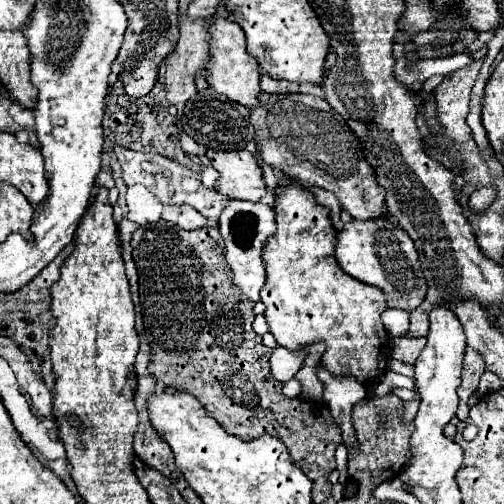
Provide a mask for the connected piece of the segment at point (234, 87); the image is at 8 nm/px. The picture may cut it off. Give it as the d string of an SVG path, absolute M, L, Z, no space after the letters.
M215 20L209 26L209 60L205 66L205 78L209 86L213 86L219 94L225 94L229 100L239 102L247 108L255 108L259 104L257 96L261 92L259 88L259 64L253 60L253 56L247 54L245 50L245 34L239 24L231 20Z

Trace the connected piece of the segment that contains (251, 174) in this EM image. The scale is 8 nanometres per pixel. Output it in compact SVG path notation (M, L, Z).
M207 150L205 154L211 160L211 166L219 172L215 190L227 198L259 202L265 194L263 172L257 160L247 150Z

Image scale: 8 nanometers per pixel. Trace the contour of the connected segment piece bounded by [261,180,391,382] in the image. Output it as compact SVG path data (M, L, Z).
M283 180L275 190L275 234L265 242L263 248L263 262L267 270L267 284L261 290L261 302L267 306L265 318L269 324L269 332L275 336L277 344L289 350L307 348L315 342L325 342L327 352L321 358L325 370L337 376L355 376L359 382L373 382L383 376L387 370L387 362L391 358L389 336L381 322L381 312L387 308L385 296L341 270L333 252L337 230L331 224L329 210L315 202L315 196L303 188L295 180Z

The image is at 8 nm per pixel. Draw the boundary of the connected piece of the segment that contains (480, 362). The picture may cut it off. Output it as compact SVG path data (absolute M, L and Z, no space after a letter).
M465 348L465 354L463 354L463 370L461 370L461 386L459 386L459 406L461 406L461 412L457 412L457 416L461 420L465 420L469 416L469 396L477 390L479 386L479 378L481 374L485 372L485 360L483 356L473 350L473 348Z

